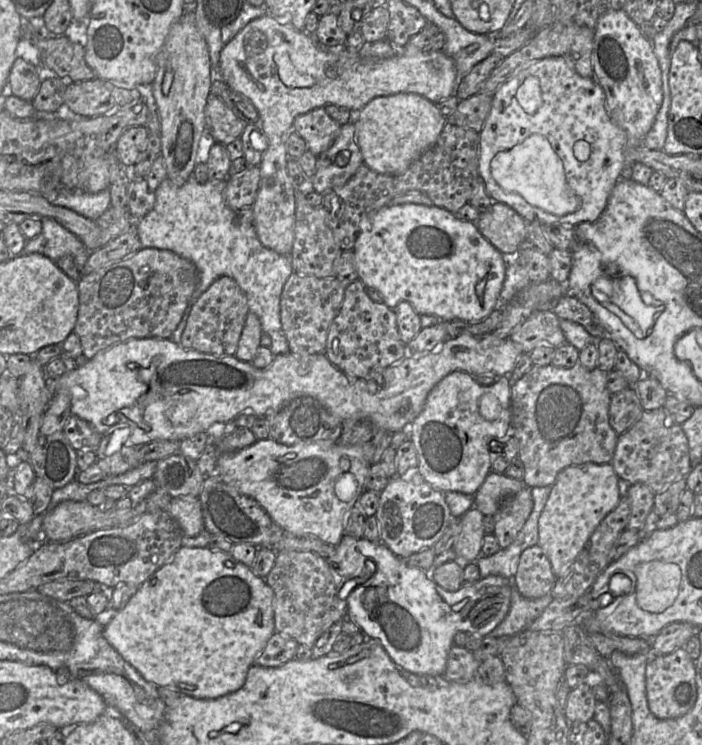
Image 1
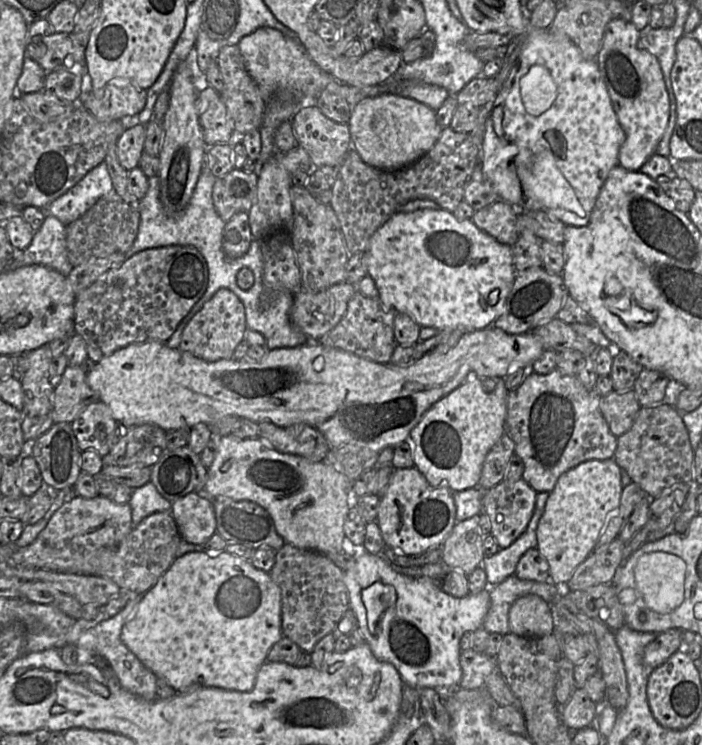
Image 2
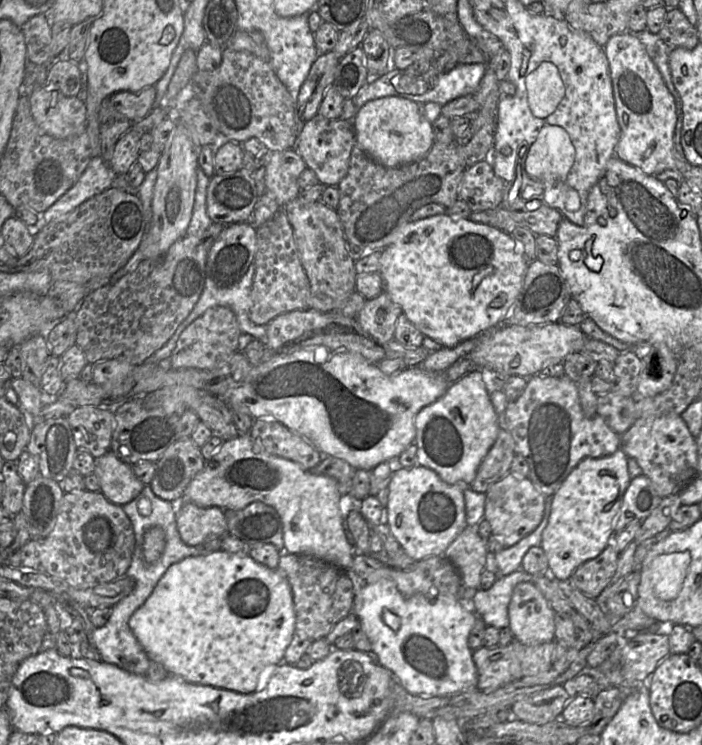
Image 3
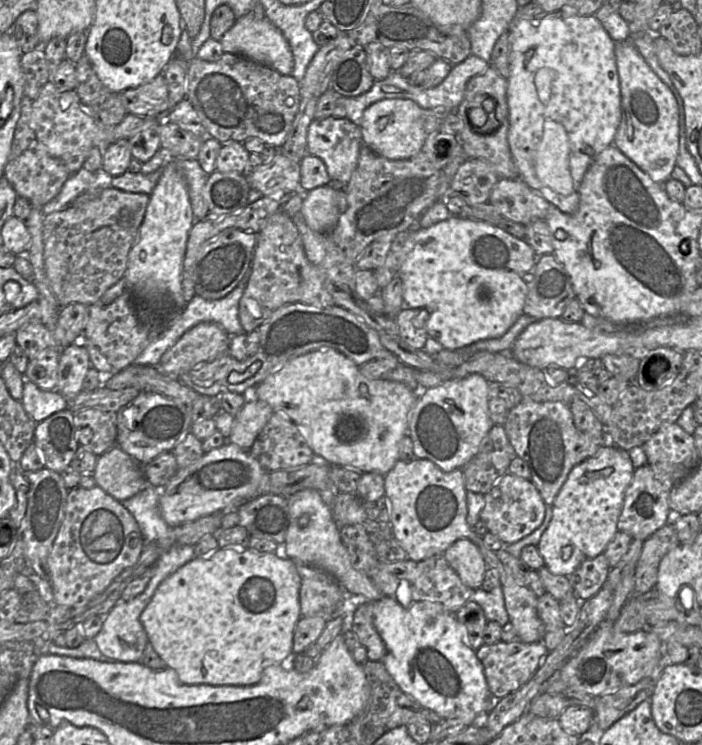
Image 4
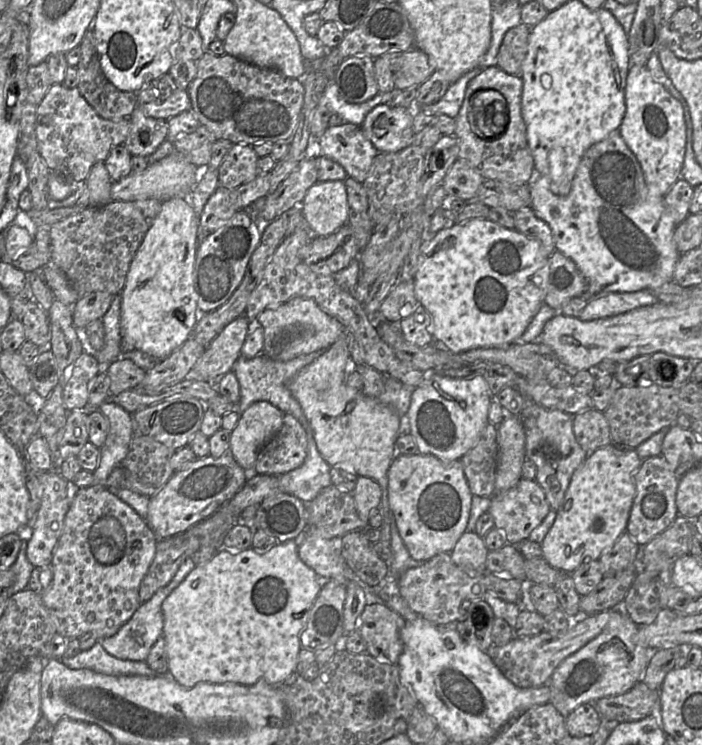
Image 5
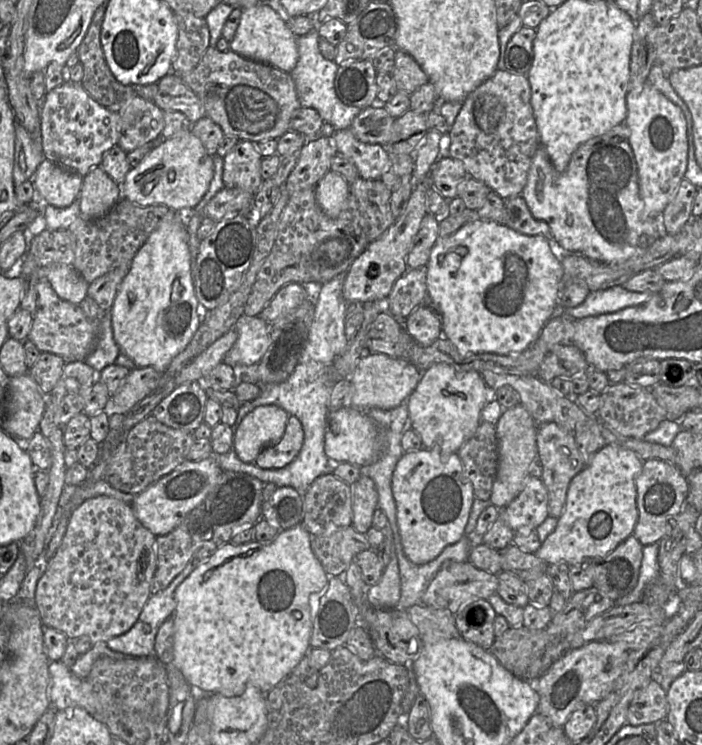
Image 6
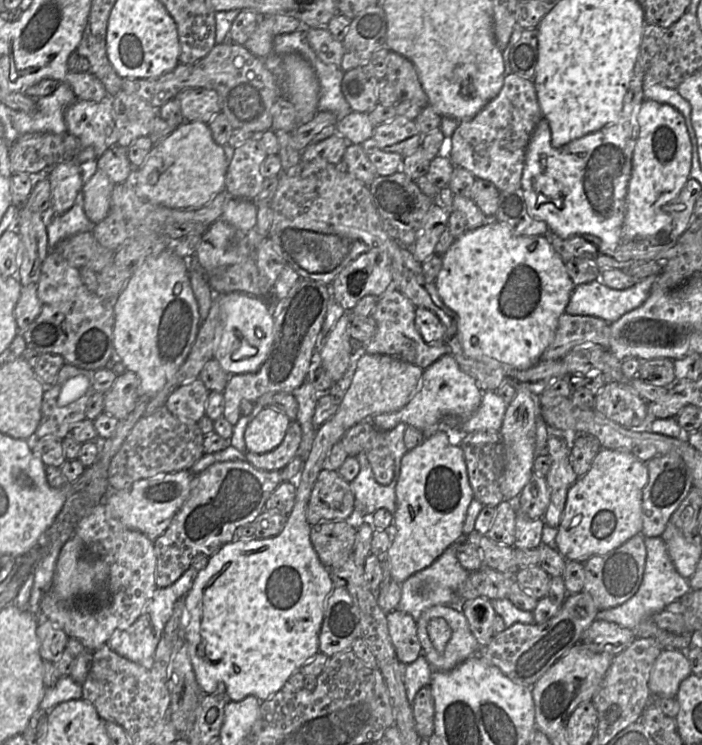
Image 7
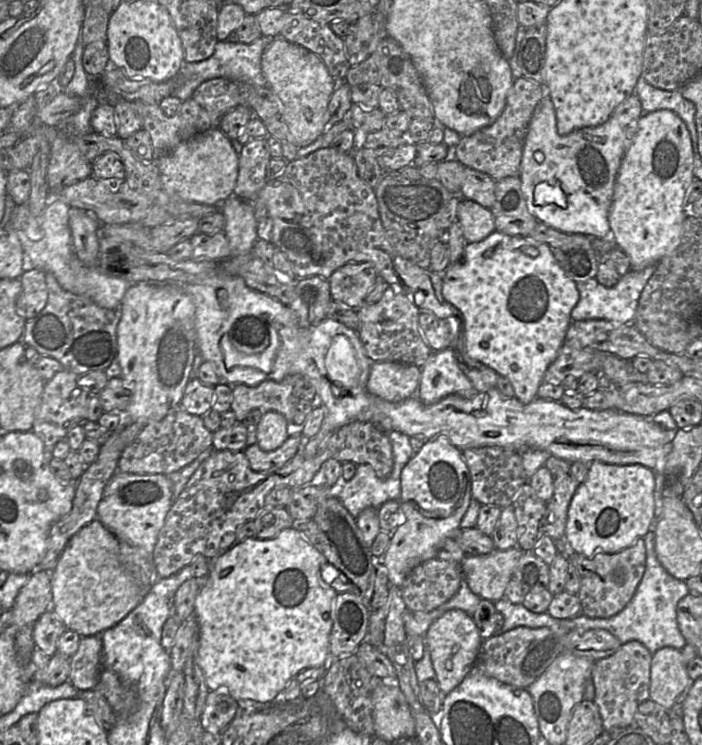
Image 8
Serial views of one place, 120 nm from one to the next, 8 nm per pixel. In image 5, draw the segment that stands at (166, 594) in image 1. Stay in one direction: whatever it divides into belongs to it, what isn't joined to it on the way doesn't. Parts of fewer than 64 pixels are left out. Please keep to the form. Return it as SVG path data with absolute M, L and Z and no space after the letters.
M300 537L282 543L277 542L267 551L257 551L252 547L243 551L233 551L226 548L219 549L208 562L196 565L185 579L166 597L162 604L164 617L162 636L166 642L168 674L181 686L192 688L199 683L252 685L260 681L271 686L277 686L295 672L298 655L302 649L300 635L306 626L308 613L323 587L323 580L299 558L299 542Z

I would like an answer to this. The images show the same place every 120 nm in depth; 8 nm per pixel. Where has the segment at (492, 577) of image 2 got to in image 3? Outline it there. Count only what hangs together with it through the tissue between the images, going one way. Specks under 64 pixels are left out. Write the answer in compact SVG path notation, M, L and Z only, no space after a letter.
M546 496L544 516L540 524L530 534L510 547L504 547L497 554L487 552L486 568L496 576L506 576L521 569L524 555L533 546L540 546L541 534L545 529L551 510L552 496Z

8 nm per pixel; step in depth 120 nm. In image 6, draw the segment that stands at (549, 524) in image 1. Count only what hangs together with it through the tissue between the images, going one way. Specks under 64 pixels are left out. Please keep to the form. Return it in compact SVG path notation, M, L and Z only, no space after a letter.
M607 444L597 451L591 462L570 481L564 510L557 520L556 528L548 535L534 553L546 564L566 563L569 566L593 558L602 558L612 552L623 540L632 535L638 519L636 478L644 461L632 450L623 446Z

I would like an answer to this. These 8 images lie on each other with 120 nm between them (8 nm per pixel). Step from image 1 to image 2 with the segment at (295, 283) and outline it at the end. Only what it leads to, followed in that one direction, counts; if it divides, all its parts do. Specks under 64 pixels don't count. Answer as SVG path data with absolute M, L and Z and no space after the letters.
M344 281L317 293L300 289L293 296L293 305L290 310L291 321L308 337L308 341L319 341L344 316L349 300L358 290L356 285Z

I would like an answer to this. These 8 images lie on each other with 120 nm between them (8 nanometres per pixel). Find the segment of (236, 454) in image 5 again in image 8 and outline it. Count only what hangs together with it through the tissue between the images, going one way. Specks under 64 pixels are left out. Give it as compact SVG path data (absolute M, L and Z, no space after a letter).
M275 411L265 412L256 424L256 444L265 452L274 451L285 442L292 430L291 424L282 414Z

